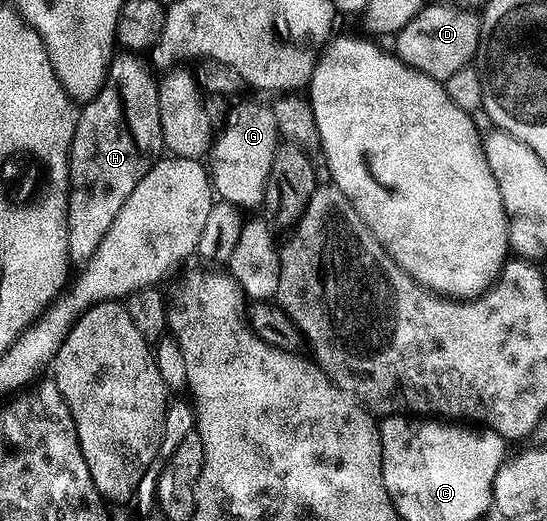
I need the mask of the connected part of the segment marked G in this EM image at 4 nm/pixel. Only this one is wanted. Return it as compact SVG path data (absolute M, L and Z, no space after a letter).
M246 100L229 109L220 125L222 133L213 137L208 153L210 183L219 201L227 200L238 208L254 208L266 199L272 158L280 143L278 123L265 103Z

